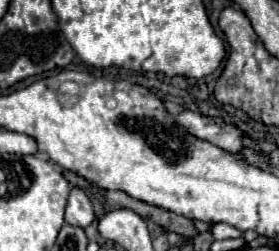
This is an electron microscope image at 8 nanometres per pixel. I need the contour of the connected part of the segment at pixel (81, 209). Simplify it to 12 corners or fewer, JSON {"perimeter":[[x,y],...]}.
{"perimeter":[[71,188],[65,222],[87,228],[95,220],[87,192]]}

